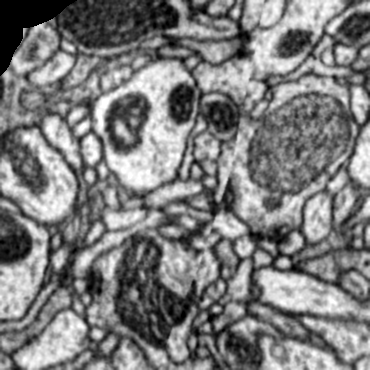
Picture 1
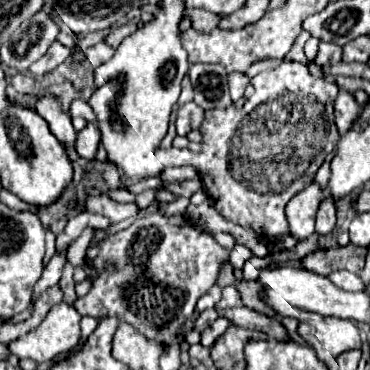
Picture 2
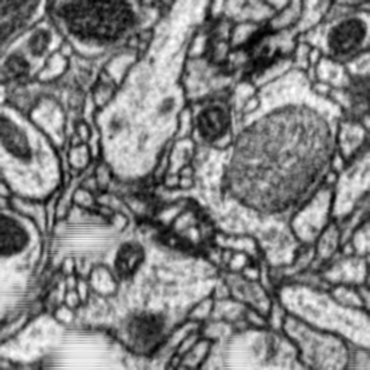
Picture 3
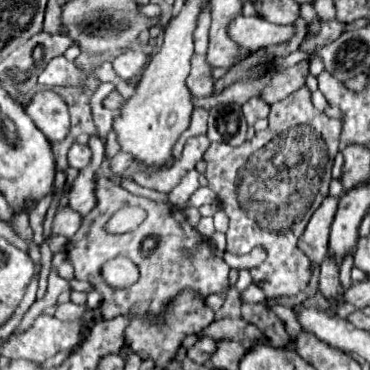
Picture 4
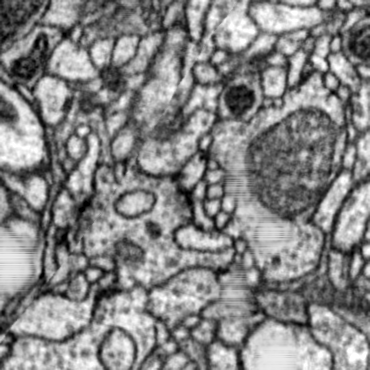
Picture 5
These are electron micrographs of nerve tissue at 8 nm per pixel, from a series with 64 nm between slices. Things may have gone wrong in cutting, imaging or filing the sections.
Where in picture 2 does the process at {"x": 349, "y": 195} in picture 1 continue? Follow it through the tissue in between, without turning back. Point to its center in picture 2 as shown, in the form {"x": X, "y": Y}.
{"x": 327, "y": 217}

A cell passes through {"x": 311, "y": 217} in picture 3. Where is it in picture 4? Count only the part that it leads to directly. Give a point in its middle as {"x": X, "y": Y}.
{"x": 315, "y": 243}

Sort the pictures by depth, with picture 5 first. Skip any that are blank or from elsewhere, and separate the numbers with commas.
5, 4, 3, 2, 1

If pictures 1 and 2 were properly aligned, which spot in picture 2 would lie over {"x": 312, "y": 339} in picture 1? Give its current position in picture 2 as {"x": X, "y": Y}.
{"x": 307, "y": 345}

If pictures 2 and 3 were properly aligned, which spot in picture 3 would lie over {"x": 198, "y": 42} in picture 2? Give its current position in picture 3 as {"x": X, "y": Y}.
{"x": 202, "y": 75}

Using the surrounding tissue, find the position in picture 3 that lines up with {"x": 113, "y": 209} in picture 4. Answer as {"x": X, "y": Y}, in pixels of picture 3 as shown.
{"x": 100, "y": 212}

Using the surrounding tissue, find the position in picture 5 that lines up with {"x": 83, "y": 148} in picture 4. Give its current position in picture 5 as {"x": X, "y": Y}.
{"x": 82, "y": 142}

